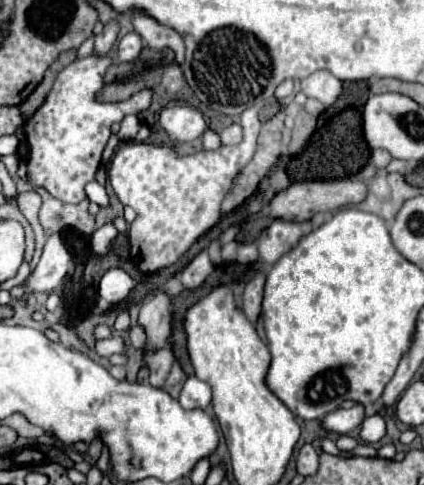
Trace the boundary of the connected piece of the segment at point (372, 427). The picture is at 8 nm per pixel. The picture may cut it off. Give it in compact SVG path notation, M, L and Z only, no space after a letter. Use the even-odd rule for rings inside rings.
M374 413L374 415L368 415L362 423L362 429L360 429L360 439L362 443L378 443L382 437L386 435L386 421L384 421L384 415L382 413Z

